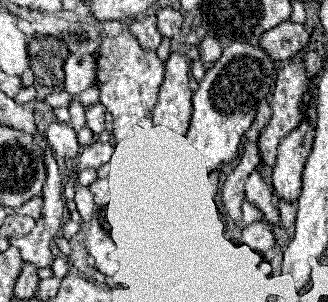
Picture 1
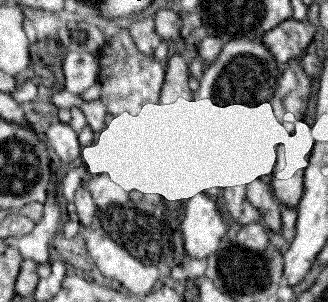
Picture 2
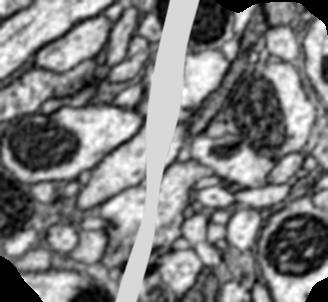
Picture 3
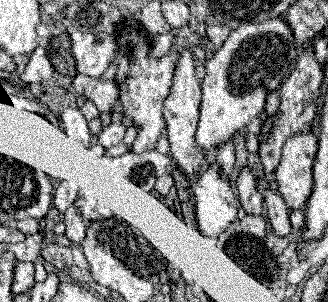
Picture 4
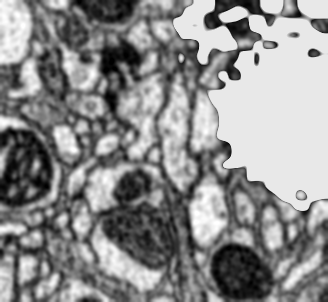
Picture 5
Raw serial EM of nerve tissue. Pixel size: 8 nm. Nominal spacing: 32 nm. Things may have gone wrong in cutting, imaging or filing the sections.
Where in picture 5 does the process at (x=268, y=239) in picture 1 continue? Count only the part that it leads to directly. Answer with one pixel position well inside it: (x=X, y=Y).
(x=244, y=237)

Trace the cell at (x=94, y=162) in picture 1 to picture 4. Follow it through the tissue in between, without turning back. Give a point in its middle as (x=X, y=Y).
(x=111, y=136)

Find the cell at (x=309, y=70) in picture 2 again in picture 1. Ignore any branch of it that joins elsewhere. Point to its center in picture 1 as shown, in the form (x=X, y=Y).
(x=313, y=63)

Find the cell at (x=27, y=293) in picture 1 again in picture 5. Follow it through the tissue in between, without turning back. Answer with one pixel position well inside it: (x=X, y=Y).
(x=28, y=265)

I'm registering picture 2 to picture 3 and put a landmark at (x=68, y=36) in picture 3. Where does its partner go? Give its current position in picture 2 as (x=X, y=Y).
(x=302, y=175)

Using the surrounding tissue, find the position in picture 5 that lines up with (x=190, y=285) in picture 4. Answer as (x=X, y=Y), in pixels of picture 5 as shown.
(x=201, y=270)

